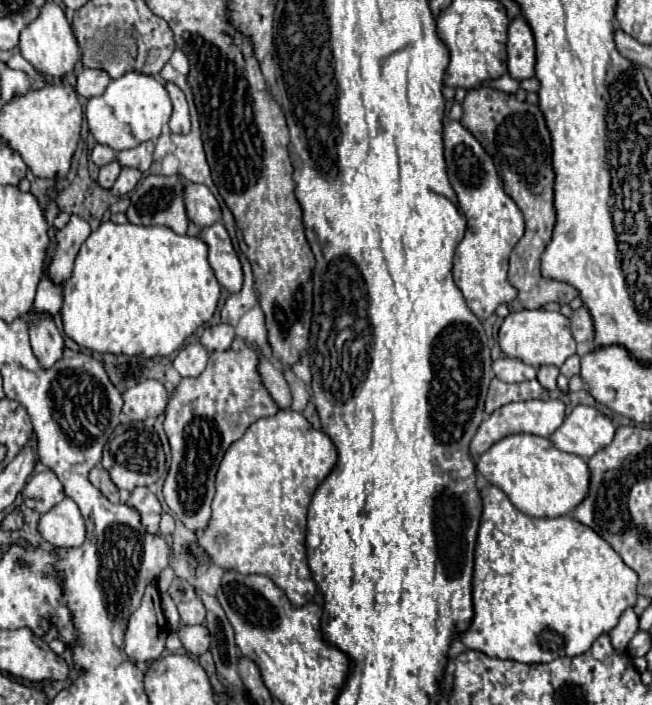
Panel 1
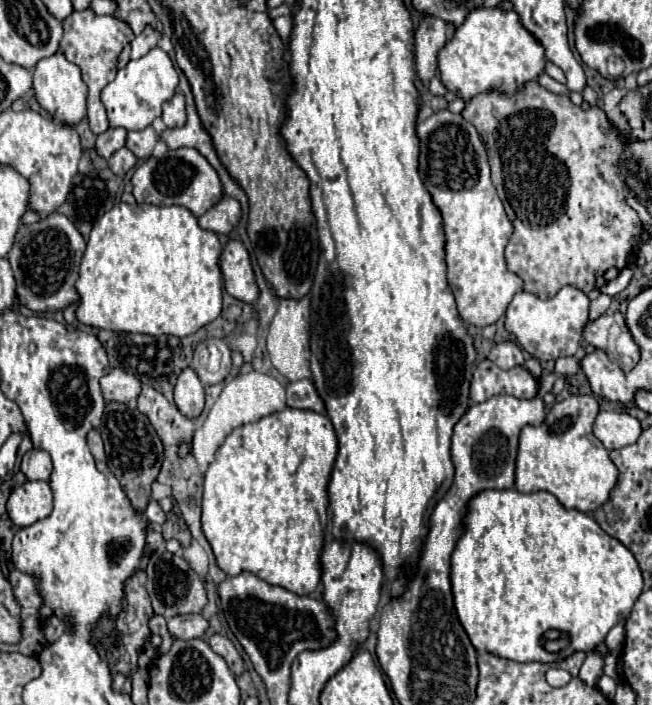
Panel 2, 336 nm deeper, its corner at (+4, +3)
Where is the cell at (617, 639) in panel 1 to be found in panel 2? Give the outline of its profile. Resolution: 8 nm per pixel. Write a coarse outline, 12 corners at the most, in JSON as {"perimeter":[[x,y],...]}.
{"perimeter":[[591,650],[581,666],[579,678],[597,686],[603,676],[603,654]]}

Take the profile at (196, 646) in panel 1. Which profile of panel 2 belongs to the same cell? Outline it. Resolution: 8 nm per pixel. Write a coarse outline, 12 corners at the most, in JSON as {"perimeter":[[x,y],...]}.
{"perimeter":[[201,614],[173,616],[171,636],[201,638],[209,624]]}

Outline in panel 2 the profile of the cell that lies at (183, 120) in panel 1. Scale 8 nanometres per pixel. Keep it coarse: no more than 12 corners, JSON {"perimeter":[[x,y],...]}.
{"perimeter":[[179,90],[163,104],[167,128],[185,124],[185,98]]}

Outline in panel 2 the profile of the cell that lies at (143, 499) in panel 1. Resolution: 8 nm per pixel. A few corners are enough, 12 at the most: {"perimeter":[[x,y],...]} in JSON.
{"perimeter":[[149,500],[145,516],[157,528],[165,522],[165,512]]}

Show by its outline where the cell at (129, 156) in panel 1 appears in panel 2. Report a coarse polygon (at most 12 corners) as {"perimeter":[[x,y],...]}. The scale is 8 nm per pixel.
{"perimeter":[[149,126],[127,134],[127,148],[147,160],[159,136]]}

